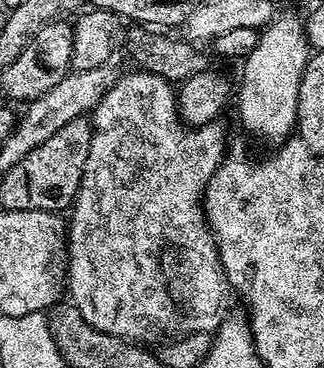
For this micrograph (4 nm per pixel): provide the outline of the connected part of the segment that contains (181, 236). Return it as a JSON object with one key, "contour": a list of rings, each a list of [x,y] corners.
{"contour":[[[141,69],[134,71],[132,75],[126,75],[123,79],[122,76],[115,78],[92,112],[92,145],[88,149],[88,161],[84,165],[80,189],[69,212],[70,219],[68,215],[68,299],[73,307],[80,309],[80,317],[84,317],[84,321],[88,321],[92,329],[100,329],[100,333],[108,333],[112,337],[120,337],[139,345],[154,345],[150,343],[156,342],[157,339],[195,335],[201,331],[213,333],[218,330],[218,326],[228,314],[226,298],[232,295],[232,288],[218,259],[218,244],[214,232],[210,230],[204,210],[206,187],[226,157],[228,138],[226,139],[226,131],[218,121],[188,129],[178,113],[175,84],[163,75],[151,75],[150,72]]]}

